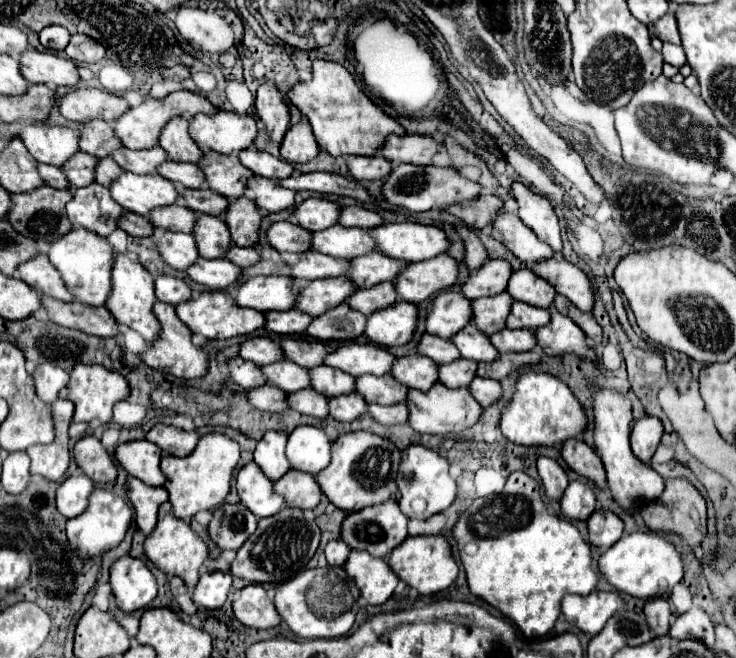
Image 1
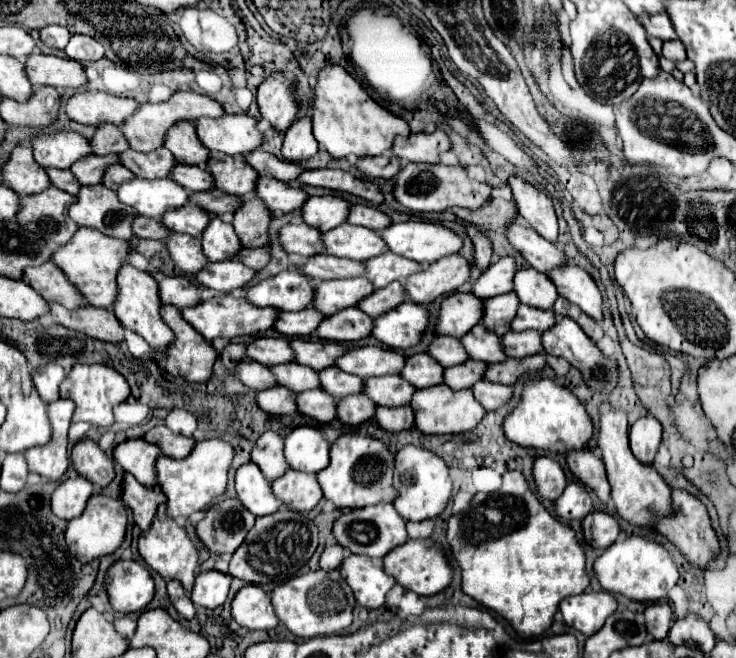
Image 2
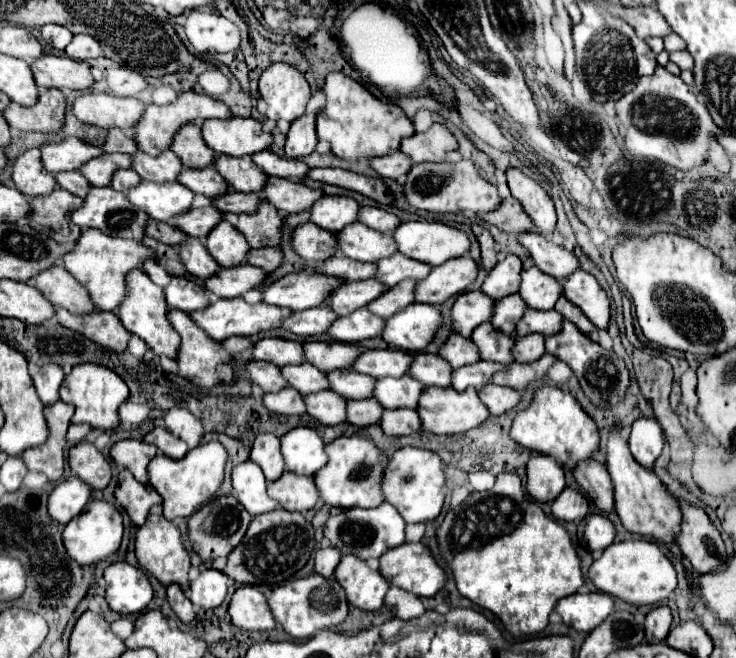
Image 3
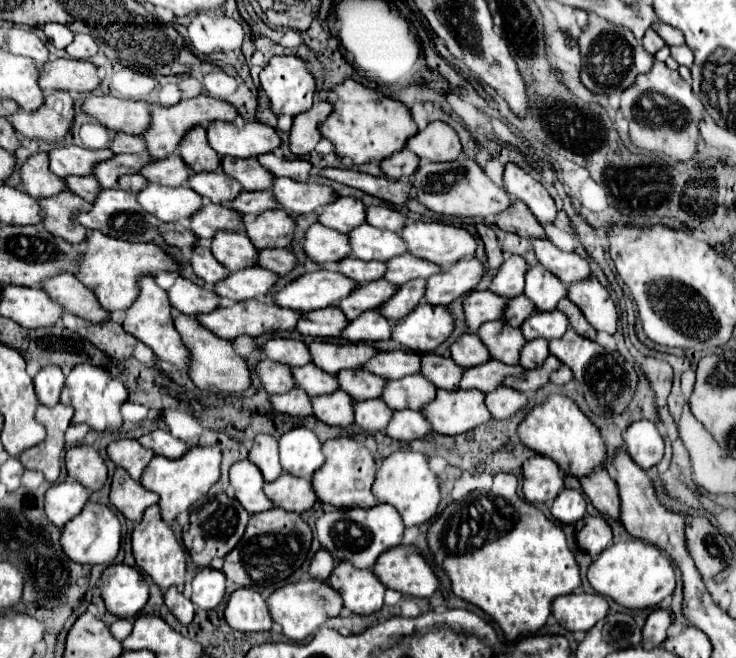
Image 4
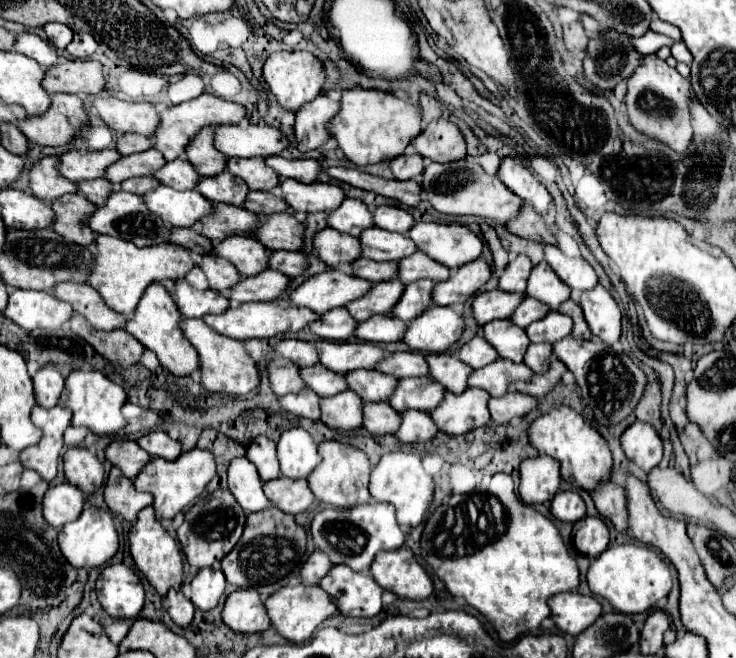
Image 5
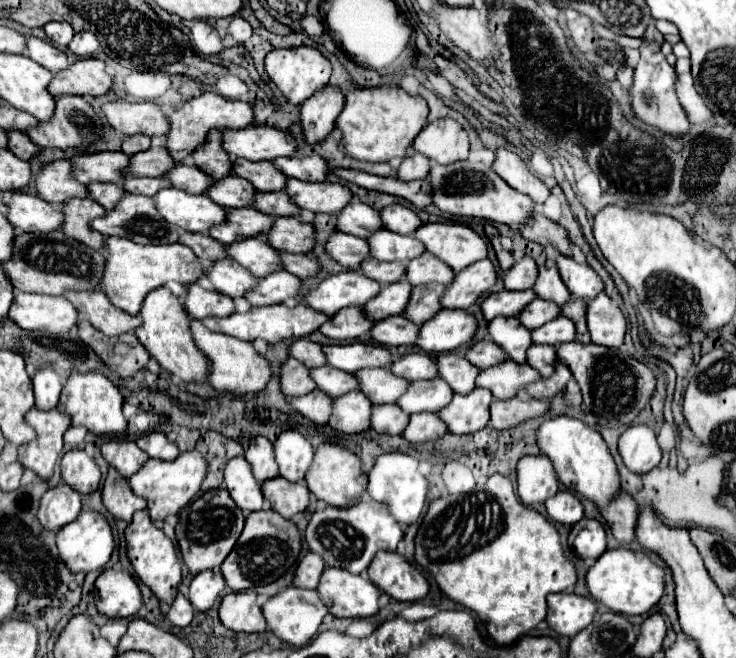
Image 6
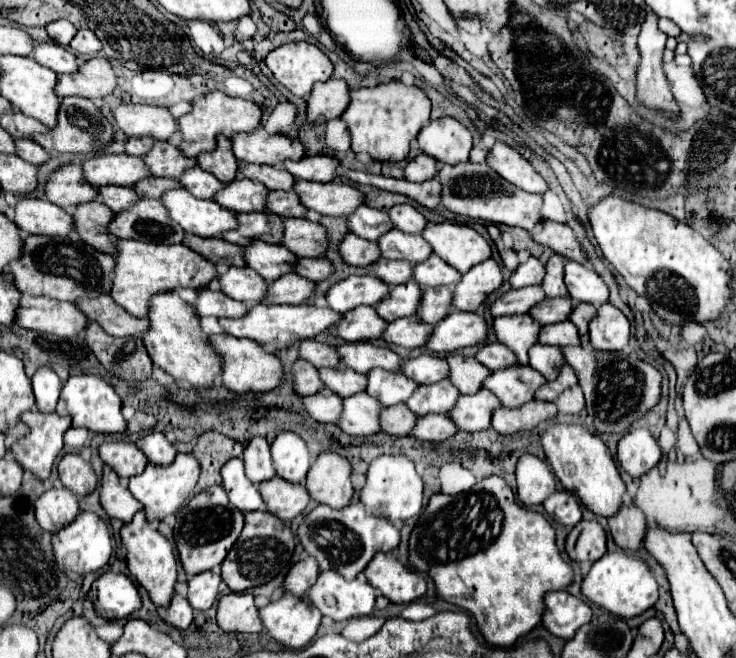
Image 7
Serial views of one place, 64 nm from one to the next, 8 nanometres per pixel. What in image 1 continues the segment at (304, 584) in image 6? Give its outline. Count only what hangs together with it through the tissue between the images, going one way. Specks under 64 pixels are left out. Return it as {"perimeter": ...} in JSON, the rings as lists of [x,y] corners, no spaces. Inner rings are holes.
{"perimeter":[[[332,540],[332,542],[328,542],[328,544],[326,544],[326,550],[324,550],[328,566],[342,566],[344,560],[348,558],[348,552],[350,552],[350,550],[348,550],[348,546],[346,546],[342,540]]]}

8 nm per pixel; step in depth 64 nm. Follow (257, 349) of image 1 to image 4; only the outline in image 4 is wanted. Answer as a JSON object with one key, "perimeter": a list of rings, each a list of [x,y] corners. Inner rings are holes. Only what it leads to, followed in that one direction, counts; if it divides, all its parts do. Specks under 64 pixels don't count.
{"perimeter":[[[290,338],[268,340],[264,344],[262,352],[266,358],[272,358],[272,360],[288,364],[288,366],[304,366],[304,364],[312,362],[310,350],[302,340],[290,340]]]}

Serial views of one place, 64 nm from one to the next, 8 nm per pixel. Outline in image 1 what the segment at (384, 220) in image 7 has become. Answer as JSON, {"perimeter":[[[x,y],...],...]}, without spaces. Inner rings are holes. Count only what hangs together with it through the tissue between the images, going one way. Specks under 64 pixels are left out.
{"perimeter":[[[308,198],[300,206],[296,206],[296,218],[302,228],[318,232],[338,224],[340,210],[342,210],[340,204],[328,198]]]}

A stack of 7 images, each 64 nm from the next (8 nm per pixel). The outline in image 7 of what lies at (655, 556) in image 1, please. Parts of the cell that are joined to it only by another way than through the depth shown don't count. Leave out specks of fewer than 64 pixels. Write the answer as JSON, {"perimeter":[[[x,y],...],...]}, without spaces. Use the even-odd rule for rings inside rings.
{"perimeter":[[[622,550],[604,554],[598,562],[592,564],[590,572],[582,580],[582,596],[596,604],[598,608],[610,612],[618,618],[634,618],[652,608],[658,600],[658,584],[650,572],[650,568],[634,556],[624,554]]]}

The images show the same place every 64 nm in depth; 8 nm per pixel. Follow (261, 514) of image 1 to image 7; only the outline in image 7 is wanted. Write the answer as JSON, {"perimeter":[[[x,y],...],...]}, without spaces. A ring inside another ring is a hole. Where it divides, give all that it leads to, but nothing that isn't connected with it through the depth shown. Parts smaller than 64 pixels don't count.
{"perimeter":[[[232,458],[222,468],[222,486],[228,494],[228,500],[240,510],[240,512],[252,512],[262,510],[264,502],[260,498],[258,486],[250,482],[244,474],[244,462],[242,458]]]}

